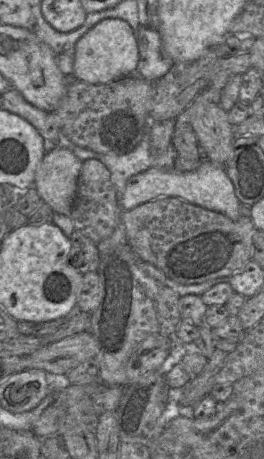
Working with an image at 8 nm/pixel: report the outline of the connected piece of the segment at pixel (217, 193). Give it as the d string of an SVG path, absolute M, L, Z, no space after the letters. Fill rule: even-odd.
M208 160L202 161L198 168L189 172L150 168L132 176L127 181L120 207L122 211L127 211L160 197L177 197L202 208L222 213L232 220L237 220L241 216L241 204L225 168Z

